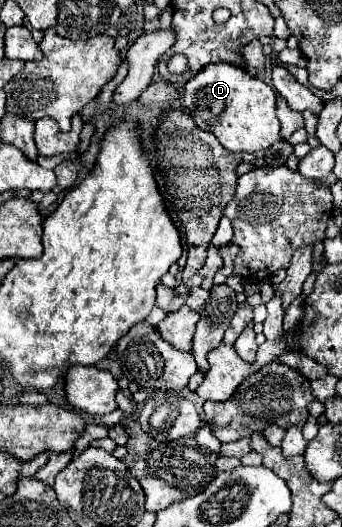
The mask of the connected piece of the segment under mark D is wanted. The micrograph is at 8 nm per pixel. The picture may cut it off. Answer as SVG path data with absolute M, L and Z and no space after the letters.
M214 63L202 67L198 75L186 81L182 93L186 113L194 123L216 135L228 151L260 151L280 141L280 123L276 117L276 91L256 77L244 75L238 65Z

